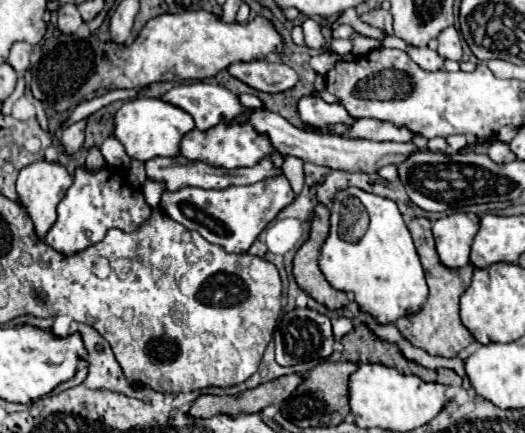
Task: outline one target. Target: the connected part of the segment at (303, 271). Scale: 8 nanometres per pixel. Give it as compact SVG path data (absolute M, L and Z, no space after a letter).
M324 205L314 209L314 221L310 229L308 241L298 249L294 257L294 279L302 291L322 303L326 309L342 309L348 305L348 297L344 291L330 287L326 277L318 267L320 249L330 231L330 211Z

